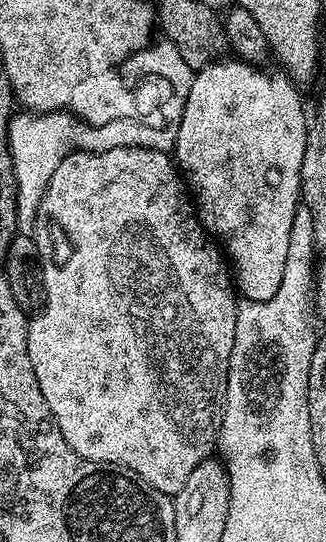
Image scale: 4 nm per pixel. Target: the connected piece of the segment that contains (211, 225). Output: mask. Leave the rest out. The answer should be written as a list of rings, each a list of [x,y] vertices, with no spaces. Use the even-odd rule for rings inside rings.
[[[215,60],[195,73],[184,104],[184,116],[180,120],[178,138],[174,142],[172,154],[176,159],[179,171],[184,175],[189,189],[192,191],[198,221],[202,223],[202,229],[211,239],[218,238],[217,245],[224,251],[225,257],[232,267],[232,278],[236,283],[237,293],[248,302],[267,302],[272,300],[272,296],[276,296],[276,288],[280,288],[280,280],[284,280],[284,260],[288,260],[288,240],[292,232],[292,220],[300,205],[302,161],[306,151],[308,114],[306,118],[305,112],[302,111],[302,98],[298,95],[299,87],[291,82],[285,73],[269,74],[268,71],[262,70],[266,68],[259,68],[257,65],[241,60],[222,61]]]

